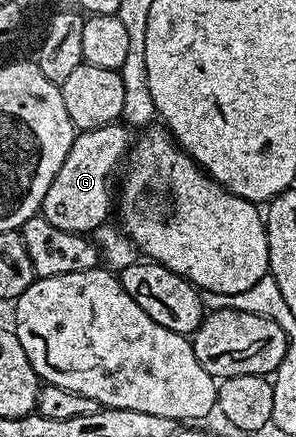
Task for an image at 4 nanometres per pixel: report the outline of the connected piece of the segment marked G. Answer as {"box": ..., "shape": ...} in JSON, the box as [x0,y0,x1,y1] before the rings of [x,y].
{"box":[40,124,132,235],"shape":[[[111,124],[95,130],[83,130],[75,137],[68,156],[64,156],[64,164],[60,164],[60,172],[56,172],[52,184],[48,184],[48,192],[44,192],[40,214],[48,220],[48,224],[62,228],[64,232],[85,235],[105,224],[116,202],[116,190],[110,187],[110,181],[118,170],[118,161],[127,157],[132,146],[132,134],[129,132],[125,125]]]}

